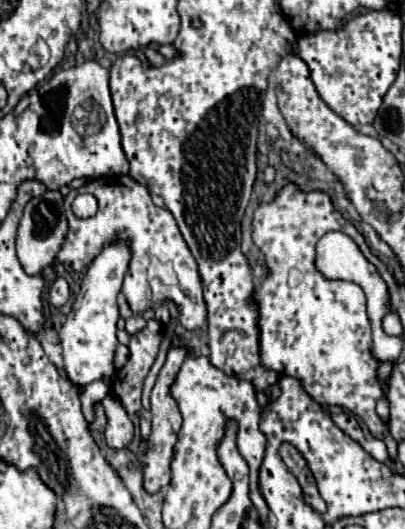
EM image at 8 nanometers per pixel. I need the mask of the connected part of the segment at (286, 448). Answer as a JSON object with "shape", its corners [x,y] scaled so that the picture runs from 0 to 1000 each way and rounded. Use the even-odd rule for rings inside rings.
{"shape":[[[699,837],[689,845],[689,860],[694,868],[704,871],[704,879],[719,887],[719,894],[738,905],[743,921],[748,921],[748,932],[753,932],[753,947],[768,951],[773,962],[783,962],[788,970],[802,970],[807,955],[793,940],[788,940],[788,928],[783,928],[783,917],[778,917],[778,905],[773,905],[773,894],[753,871],[753,864],[719,841],[719,837]]]}

